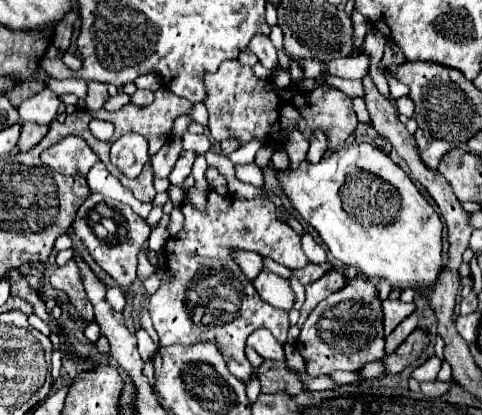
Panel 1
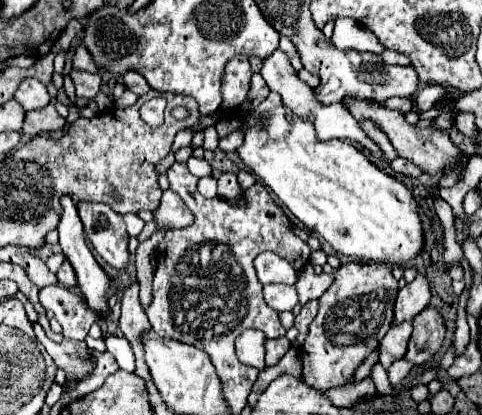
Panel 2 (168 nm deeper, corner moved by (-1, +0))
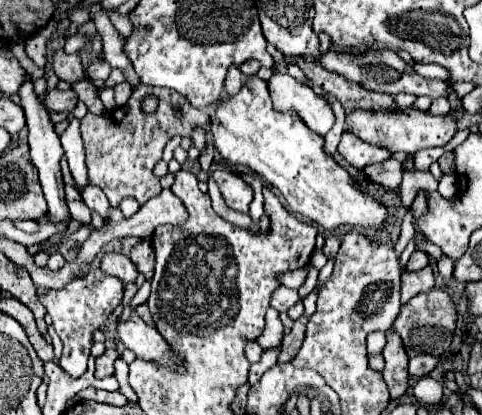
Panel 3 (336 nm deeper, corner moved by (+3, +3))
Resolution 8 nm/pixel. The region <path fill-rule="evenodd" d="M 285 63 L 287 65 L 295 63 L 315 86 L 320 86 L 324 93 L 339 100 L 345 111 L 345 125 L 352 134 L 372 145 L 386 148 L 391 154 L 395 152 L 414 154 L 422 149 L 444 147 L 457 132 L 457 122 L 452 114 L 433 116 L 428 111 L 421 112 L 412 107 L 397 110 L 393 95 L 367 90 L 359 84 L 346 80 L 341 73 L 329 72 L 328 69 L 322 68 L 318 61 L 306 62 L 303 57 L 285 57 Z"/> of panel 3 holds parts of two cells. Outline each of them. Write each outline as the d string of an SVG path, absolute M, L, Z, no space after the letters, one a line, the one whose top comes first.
M285 57L285 63L295 63L303 70L305 76L320 86L324 93L330 94L339 100L345 112L353 109L375 113L377 110L397 110L393 95L372 92L346 80L341 73L329 72L322 68L318 61L304 61L303 57Z
M412 107L399 110L377 110L375 113L359 109L345 112L345 125L352 134L372 145L386 148L391 154L395 152L414 154L422 149L444 147L455 136L456 123L452 114L433 116L428 111L421 112Z

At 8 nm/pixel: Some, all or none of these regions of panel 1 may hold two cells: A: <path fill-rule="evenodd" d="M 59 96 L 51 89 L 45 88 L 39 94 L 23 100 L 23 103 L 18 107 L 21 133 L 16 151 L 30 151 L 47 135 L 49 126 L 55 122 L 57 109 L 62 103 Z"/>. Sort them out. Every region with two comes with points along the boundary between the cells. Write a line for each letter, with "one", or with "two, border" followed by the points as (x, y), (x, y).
A: two, border (21, 123), (29, 121), (48, 126)

